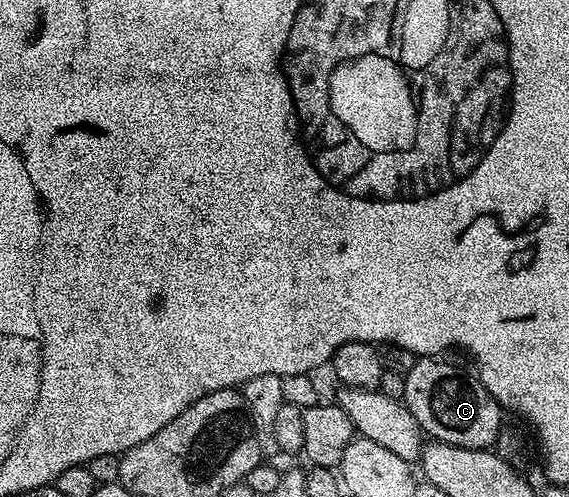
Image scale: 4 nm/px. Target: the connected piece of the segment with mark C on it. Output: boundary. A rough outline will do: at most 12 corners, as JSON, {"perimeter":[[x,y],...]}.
{"perimeter":[[434,356],[404,401],[431,439],[485,450],[503,407],[473,373]]}

